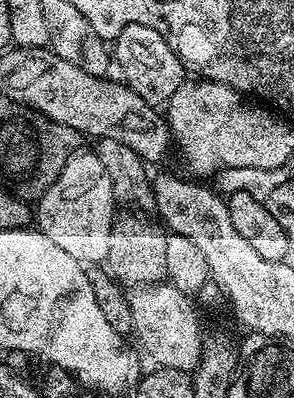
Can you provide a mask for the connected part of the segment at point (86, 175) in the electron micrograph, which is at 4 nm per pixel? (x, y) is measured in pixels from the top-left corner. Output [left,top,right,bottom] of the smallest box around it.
[35,151,119,263]

